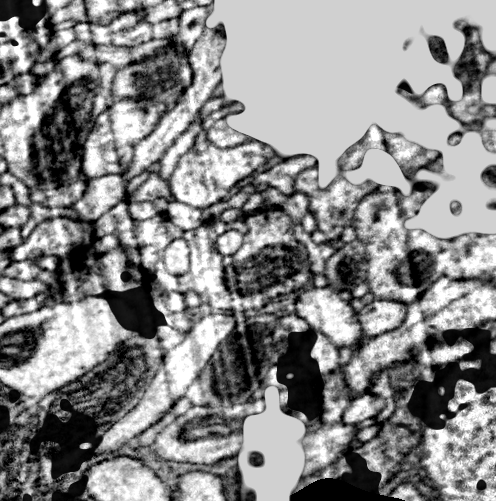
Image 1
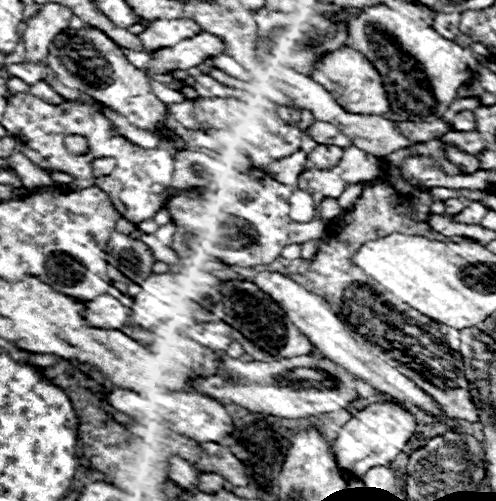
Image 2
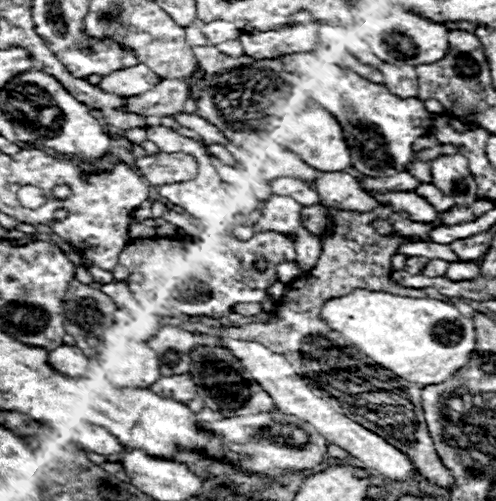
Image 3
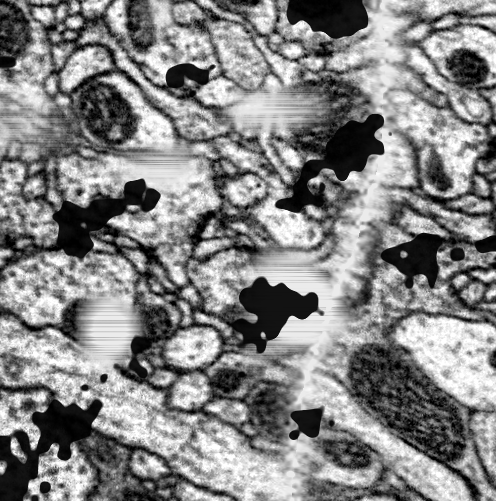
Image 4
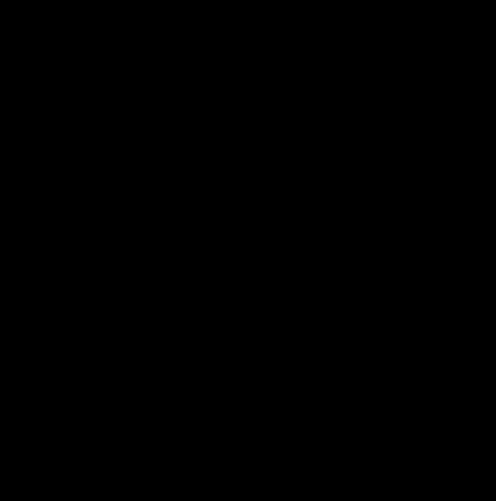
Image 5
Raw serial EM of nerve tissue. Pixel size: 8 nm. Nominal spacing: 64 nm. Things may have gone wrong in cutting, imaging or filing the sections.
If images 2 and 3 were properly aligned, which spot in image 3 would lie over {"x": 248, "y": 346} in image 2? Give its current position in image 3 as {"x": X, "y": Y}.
{"x": 208, "y": 404}

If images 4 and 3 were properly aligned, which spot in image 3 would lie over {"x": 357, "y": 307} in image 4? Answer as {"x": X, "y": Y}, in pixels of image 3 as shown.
{"x": 304, "y": 289}

